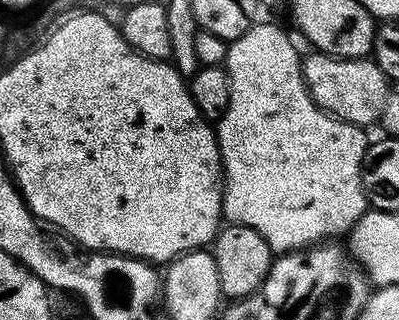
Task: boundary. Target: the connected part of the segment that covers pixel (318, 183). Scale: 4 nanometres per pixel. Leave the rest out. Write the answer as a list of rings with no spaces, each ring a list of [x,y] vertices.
[[[256,23],[245,31],[238,39],[227,46],[227,59],[225,68],[229,75],[229,107],[225,107],[225,115],[217,123],[217,136],[219,138],[219,154],[223,160],[223,215],[230,224],[253,227],[265,243],[269,243],[272,254],[282,255],[293,253],[335,239],[338,233],[346,234],[352,225],[356,225],[369,206],[367,197],[363,194],[363,157],[367,153],[369,137],[366,137],[360,126],[342,121],[327,113],[309,95],[307,84],[303,78],[303,63],[301,53],[295,50],[291,37],[279,25],[262,25]]]

